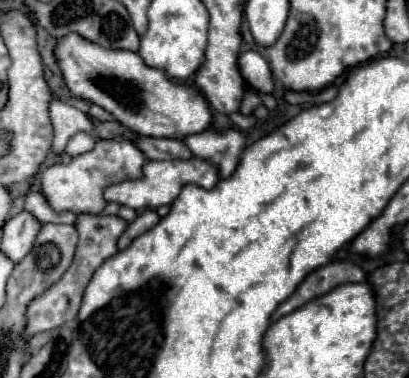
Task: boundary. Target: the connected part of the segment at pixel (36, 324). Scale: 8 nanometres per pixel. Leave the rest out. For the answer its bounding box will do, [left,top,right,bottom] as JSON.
[25,214,127,338]

